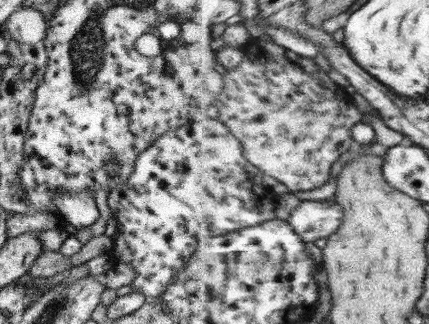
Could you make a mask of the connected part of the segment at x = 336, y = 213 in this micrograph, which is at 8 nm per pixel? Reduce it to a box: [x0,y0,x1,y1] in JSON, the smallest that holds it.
[287,195,343,244]

